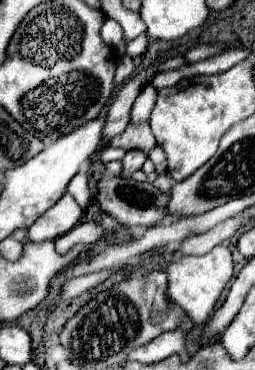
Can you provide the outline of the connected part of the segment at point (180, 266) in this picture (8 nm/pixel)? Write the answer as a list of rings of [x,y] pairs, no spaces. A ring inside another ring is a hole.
[[[218,245],[216,249],[212,249],[212,253],[200,257],[180,257],[172,261],[166,269],[170,299],[178,303],[196,325],[204,325],[214,311],[214,305],[220,299],[226,283],[232,277],[232,265],[232,253],[224,245]]]

